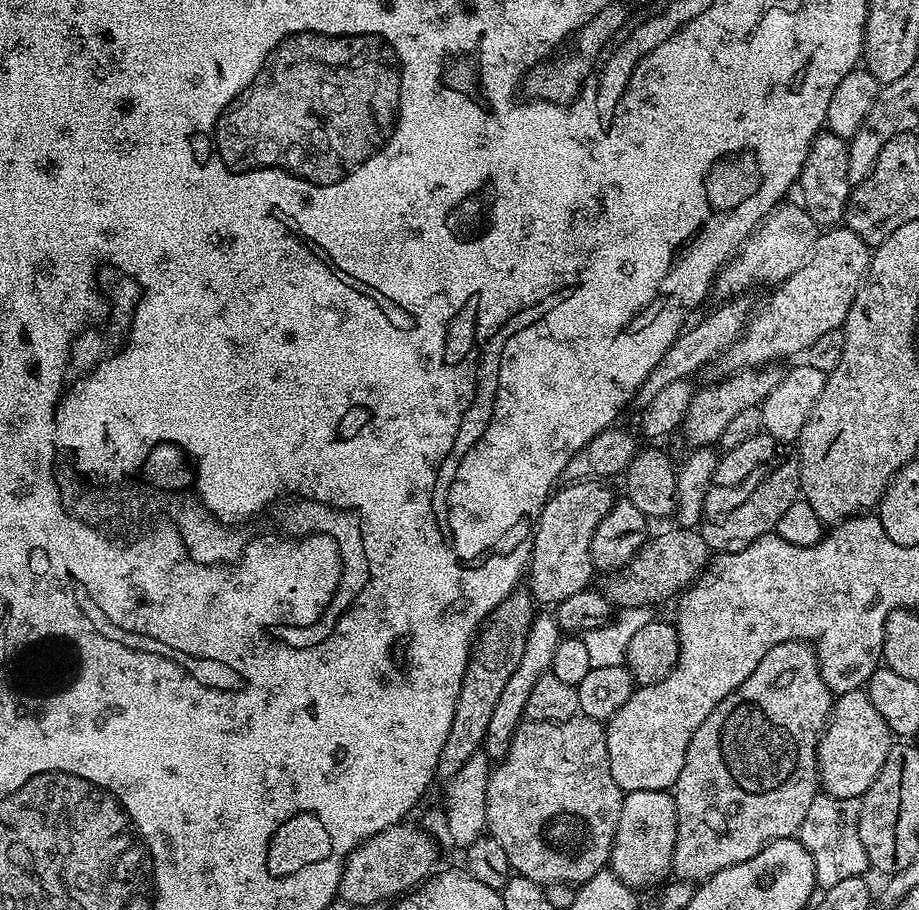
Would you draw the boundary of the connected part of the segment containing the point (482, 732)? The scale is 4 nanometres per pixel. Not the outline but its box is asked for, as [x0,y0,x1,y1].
[436,590,534,782]

